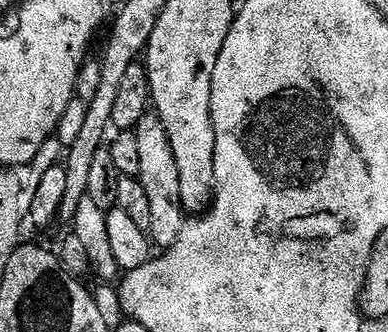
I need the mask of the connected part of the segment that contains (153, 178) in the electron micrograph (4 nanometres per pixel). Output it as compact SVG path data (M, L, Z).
M147 113L134 131L140 145L140 173L137 178L148 192L148 209L152 213L152 225L148 236L155 248L165 249L176 245L188 221L188 213L180 201L180 169L176 169L176 153L172 153L172 141L168 129L156 113Z

